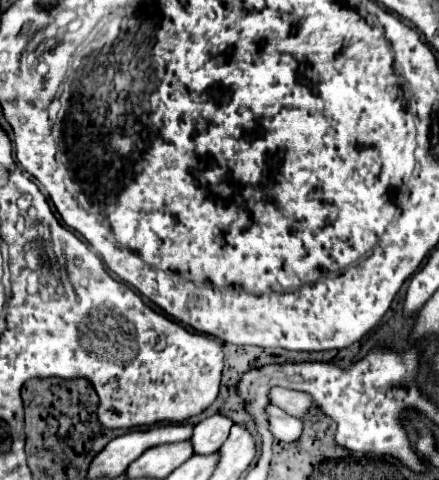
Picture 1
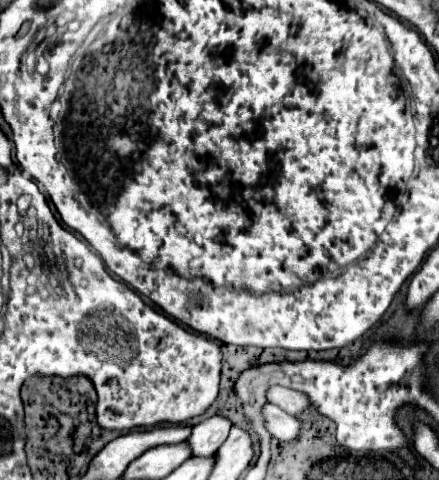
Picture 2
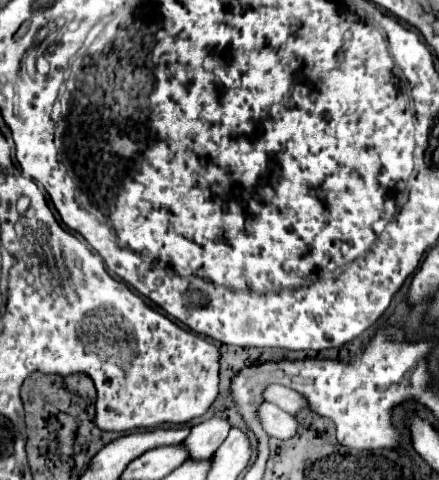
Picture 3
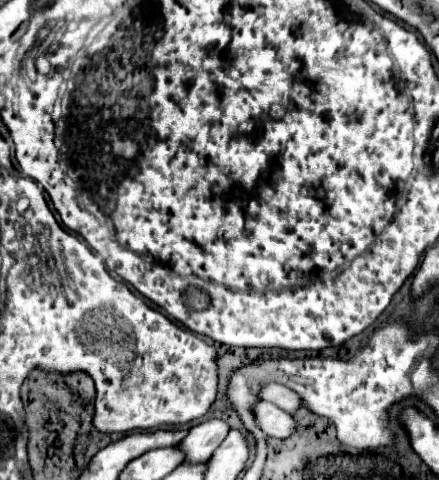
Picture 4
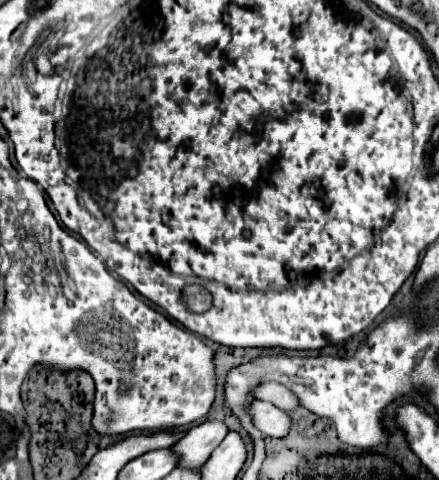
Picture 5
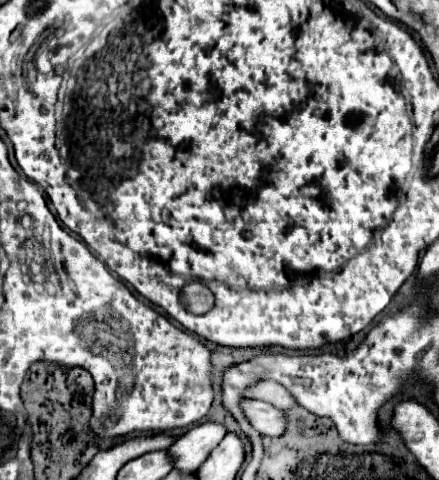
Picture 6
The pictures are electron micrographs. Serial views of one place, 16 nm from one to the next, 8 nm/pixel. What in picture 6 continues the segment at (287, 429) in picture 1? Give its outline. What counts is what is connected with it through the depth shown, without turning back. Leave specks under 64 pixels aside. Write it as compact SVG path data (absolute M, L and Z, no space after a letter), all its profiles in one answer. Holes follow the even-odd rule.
M244 400L242 408L244 408L246 416L250 418L250 424L266 436L282 436L288 428L286 414L268 402Z

